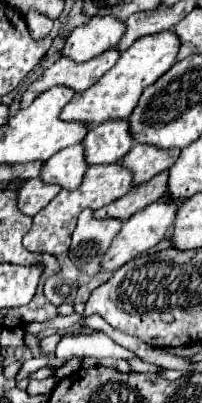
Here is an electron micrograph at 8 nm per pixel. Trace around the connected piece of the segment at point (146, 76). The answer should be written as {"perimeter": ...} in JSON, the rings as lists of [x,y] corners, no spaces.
{"perimeter":[[[166,30],[166,32],[160,32],[160,34],[152,34],[152,36],[144,36],[144,38],[136,40],[128,50],[124,50],[120,54],[118,62],[94,86],[90,86],[88,90],[76,94],[64,106],[60,118],[62,120],[78,120],[78,122],[84,122],[84,124],[100,124],[104,120],[116,120],[116,118],[124,118],[126,120],[126,118],[130,118],[132,110],[136,108],[136,102],[138,102],[140,94],[144,92],[144,88],[152,86],[162,74],[166,74],[166,70],[170,70],[178,62],[178,58],[176,58],[178,50],[180,50],[180,38],[176,38],[176,34],[172,34],[172,30]]]}

